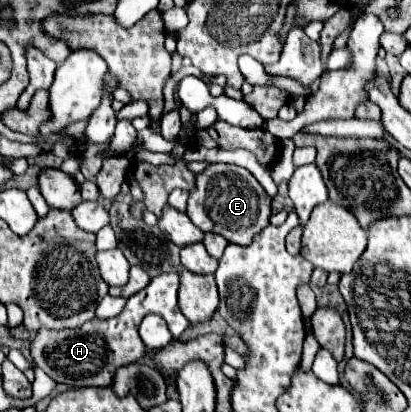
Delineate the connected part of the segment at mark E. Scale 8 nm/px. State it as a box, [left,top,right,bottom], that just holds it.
[186,163,270,245]

